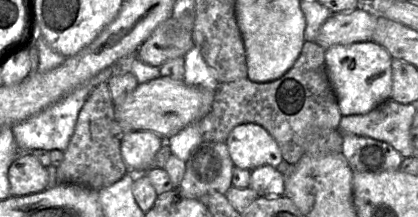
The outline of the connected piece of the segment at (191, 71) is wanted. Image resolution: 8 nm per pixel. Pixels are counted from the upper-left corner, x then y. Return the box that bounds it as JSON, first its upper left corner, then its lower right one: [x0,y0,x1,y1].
[184,46,220,93]

